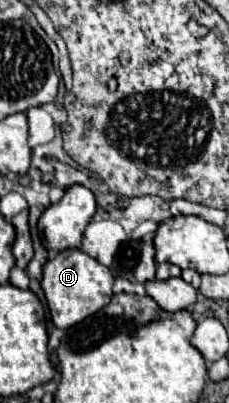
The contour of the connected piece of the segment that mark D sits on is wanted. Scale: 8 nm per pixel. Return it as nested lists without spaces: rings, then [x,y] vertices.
[[[67,249],[67,251],[61,251],[55,259],[45,263],[41,287],[45,291],[53,323],[61,329],[67,329],[81,323],[89,315],[97,313],[111,301],[113,273],[109,271],[109,267],[97,263],[81,249]]]

